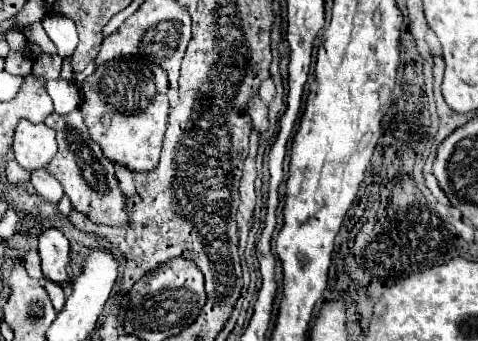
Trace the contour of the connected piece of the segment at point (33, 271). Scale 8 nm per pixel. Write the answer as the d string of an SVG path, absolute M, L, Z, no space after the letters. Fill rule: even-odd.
M30 249L26 253L26 271L30 277L34 279L42 279L42 269L40 269L40 257L36 253L36 249Z

